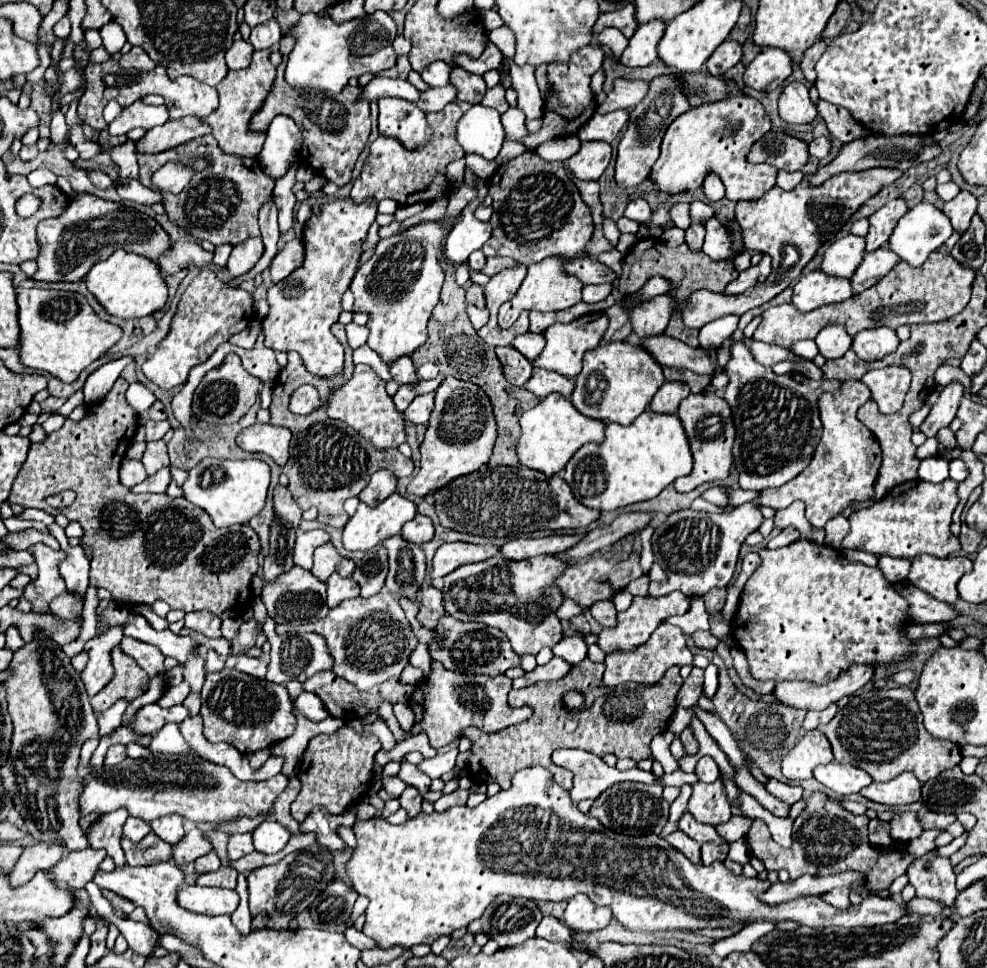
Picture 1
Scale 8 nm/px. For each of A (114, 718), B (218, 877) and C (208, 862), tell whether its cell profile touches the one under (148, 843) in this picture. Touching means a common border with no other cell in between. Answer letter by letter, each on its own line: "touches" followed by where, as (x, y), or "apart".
A: apart
B: apart
C: apart

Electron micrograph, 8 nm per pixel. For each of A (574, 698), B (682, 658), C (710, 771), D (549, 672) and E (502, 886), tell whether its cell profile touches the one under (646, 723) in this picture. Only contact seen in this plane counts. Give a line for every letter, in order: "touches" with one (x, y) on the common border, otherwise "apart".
A: touches (564, 704)
B: touches (634, 682)
C: apart
D: touches (543, 680)
E: touches (542, 767)

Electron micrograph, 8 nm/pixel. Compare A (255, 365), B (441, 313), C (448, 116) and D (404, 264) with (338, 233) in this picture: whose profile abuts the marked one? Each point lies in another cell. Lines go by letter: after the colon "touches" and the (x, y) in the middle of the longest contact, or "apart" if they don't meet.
A: touches (269, 348)
B: apart
C: touches (364, 200)
D: touches (353, 277)

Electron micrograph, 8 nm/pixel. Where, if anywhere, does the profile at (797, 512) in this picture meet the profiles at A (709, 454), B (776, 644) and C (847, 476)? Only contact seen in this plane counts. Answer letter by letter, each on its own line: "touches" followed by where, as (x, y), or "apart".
A: apart
B: touches (811, 541)
C: touches (804, 513)

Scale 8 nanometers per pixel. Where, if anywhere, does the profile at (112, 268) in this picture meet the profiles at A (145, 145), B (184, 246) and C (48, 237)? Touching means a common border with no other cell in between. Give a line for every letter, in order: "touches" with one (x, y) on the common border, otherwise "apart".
A: apart
B: touches (159, 268)
C: touches (114, 251)

